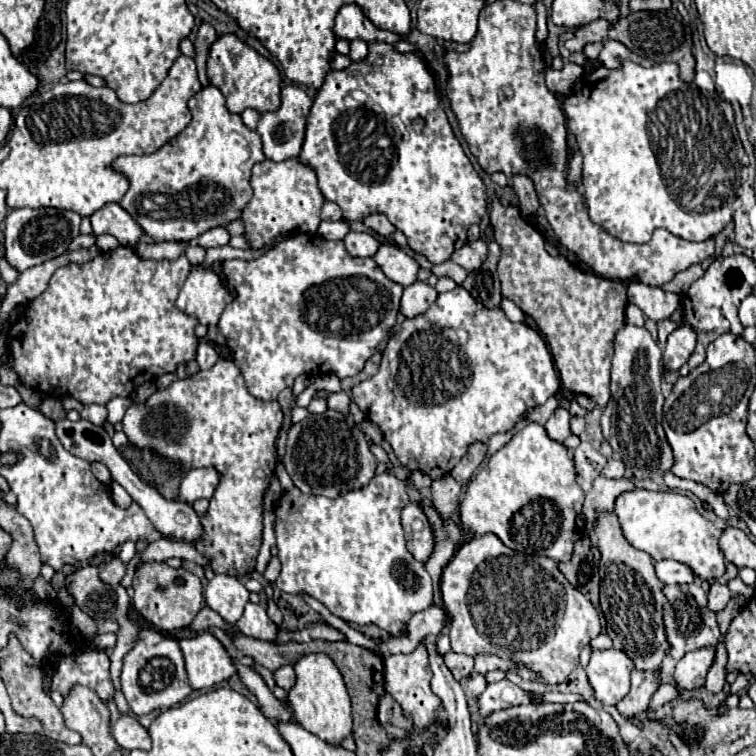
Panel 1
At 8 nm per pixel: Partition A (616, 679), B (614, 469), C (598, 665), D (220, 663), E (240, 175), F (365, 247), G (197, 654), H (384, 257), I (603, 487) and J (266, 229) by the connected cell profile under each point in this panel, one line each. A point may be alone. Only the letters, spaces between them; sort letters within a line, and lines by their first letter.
A C
B
D G
E
F
H
I
J

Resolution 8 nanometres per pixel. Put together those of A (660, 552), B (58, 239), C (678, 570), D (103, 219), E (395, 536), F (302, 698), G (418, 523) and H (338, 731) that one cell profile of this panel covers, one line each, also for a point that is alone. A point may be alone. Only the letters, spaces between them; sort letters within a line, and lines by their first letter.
A
B
C
D
E
F H
G

